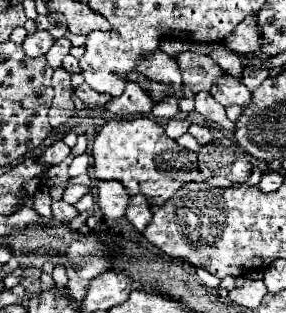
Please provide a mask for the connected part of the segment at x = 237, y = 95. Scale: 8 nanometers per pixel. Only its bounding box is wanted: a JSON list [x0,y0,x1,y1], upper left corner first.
[211,76,251,106]

